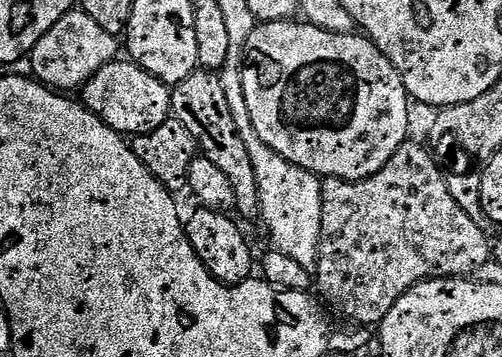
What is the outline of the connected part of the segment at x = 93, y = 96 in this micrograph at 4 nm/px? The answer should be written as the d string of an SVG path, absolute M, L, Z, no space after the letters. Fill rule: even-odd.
M116 60L105 64L101 72L94 74L81 88L82 105L95 113L107 126L113 127L124 136L151 134L161 124L172 117L171 108L172 87L153 77L148 70L140 68L130 60Z

